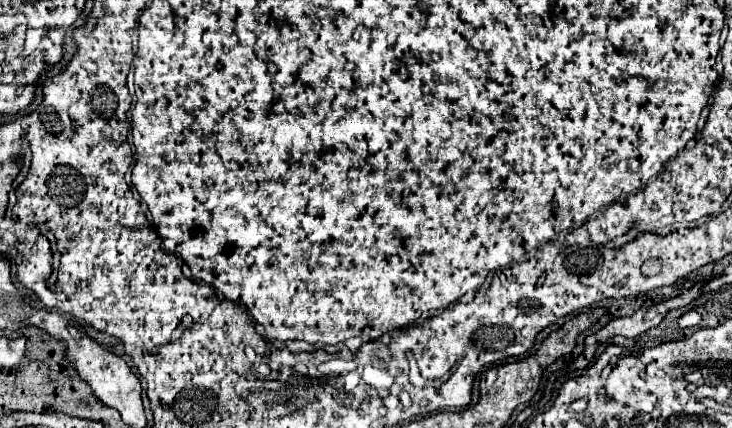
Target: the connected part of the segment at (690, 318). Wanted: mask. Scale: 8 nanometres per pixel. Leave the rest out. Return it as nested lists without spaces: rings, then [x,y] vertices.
[[[687,311],[687,313],[683,313],[681,317],[679,317],[679,329],[687,329],[687,327],[695,327],[697,323],[701,321],[701,317],[699,317],[699,313],[697,311]]]

